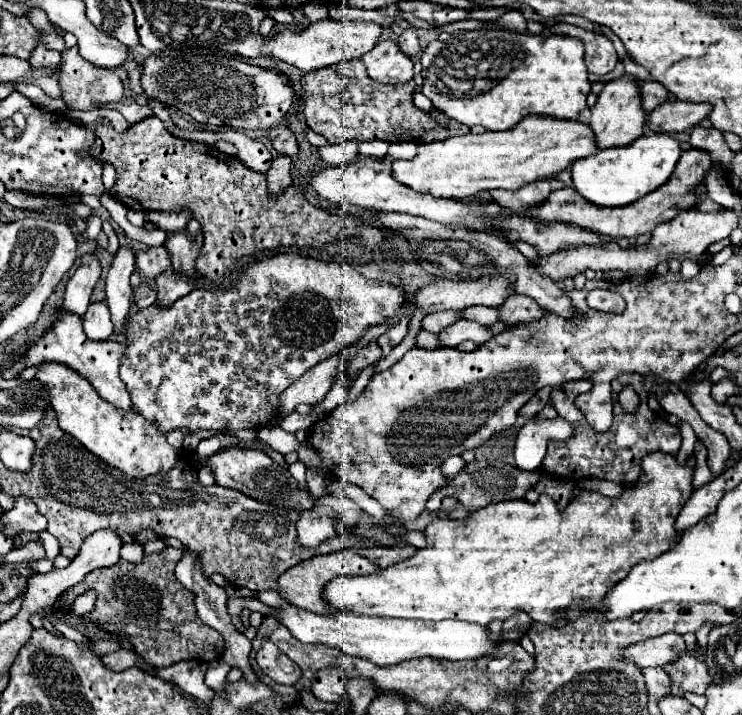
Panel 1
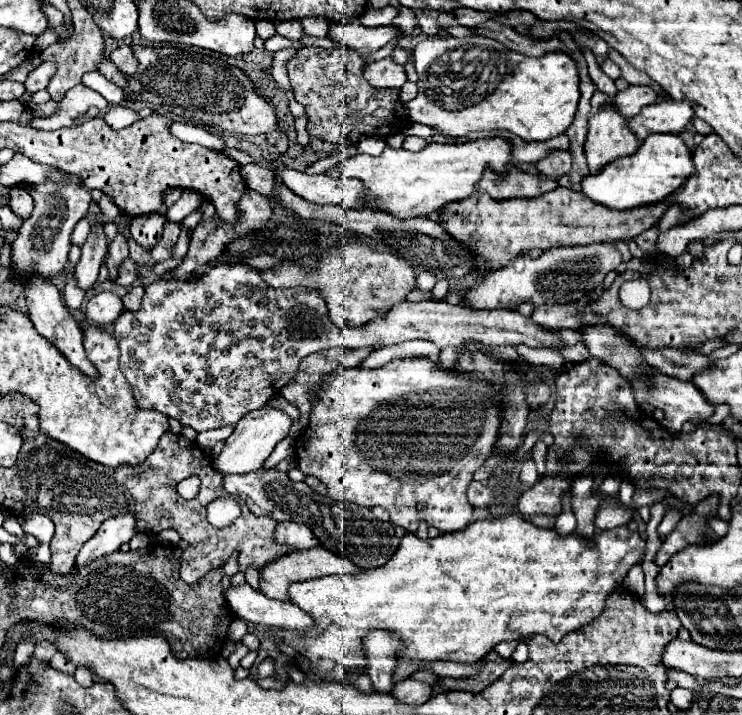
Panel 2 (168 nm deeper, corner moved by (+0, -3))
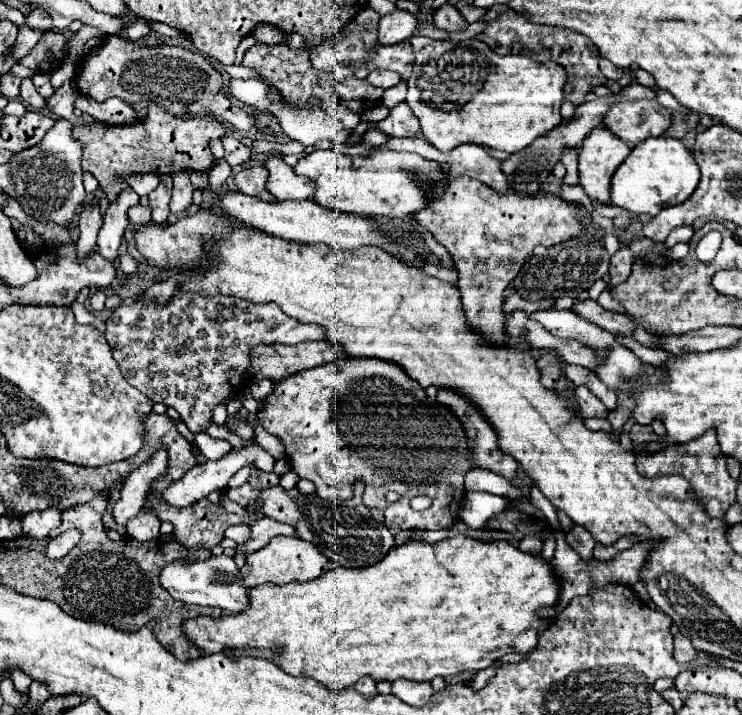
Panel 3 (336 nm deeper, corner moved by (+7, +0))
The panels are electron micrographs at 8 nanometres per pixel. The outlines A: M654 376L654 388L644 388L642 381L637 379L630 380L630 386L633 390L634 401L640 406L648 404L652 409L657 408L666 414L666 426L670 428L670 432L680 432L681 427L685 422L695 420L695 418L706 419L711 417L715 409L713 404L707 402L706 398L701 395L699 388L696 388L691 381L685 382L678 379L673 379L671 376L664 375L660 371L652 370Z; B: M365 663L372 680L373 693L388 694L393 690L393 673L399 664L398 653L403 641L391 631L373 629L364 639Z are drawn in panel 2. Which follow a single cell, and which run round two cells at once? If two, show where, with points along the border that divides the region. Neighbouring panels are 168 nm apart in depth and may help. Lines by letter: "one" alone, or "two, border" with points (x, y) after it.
A: one
B: one

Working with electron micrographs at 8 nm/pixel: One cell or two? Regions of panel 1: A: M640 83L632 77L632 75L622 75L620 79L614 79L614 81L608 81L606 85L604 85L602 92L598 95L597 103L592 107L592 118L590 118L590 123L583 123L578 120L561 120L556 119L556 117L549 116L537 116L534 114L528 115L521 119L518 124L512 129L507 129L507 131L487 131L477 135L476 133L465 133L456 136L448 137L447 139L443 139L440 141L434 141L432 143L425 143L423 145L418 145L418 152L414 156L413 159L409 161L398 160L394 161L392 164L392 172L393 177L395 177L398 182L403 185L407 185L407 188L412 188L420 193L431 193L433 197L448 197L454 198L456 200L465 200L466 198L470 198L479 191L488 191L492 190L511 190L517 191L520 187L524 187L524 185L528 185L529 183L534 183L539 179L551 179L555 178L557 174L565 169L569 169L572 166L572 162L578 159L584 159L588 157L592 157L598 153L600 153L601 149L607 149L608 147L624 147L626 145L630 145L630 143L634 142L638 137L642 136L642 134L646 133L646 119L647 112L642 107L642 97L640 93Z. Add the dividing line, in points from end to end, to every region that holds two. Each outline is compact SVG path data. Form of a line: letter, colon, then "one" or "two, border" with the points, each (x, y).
A: two, border (589, 123), (595, 136), (595, 142), (601, 148)

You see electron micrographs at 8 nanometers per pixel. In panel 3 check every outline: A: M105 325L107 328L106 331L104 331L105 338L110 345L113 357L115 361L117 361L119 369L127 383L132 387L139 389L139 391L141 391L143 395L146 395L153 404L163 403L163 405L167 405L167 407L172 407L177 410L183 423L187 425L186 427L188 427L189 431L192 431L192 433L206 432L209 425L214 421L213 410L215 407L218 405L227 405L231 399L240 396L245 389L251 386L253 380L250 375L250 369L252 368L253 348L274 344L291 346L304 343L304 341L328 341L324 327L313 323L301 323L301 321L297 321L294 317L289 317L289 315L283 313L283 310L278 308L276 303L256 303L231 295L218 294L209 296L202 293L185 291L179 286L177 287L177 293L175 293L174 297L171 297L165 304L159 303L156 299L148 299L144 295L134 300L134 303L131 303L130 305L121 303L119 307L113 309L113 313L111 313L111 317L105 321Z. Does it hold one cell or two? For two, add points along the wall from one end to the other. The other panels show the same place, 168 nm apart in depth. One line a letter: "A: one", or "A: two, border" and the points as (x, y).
A: one

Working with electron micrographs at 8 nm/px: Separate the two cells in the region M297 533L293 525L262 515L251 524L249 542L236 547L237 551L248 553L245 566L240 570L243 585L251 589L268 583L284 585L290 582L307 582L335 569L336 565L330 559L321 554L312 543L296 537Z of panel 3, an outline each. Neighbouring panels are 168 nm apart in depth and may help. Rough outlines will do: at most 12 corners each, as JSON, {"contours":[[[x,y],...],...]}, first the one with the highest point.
{"contours":[[[261,515],[250,526],[249,542],[236,550],[254,553],[277,536],[296,536],[293,525]],[[277,536],[248,553],[251,589],[312,581],[336,565],[312,543]]]}

